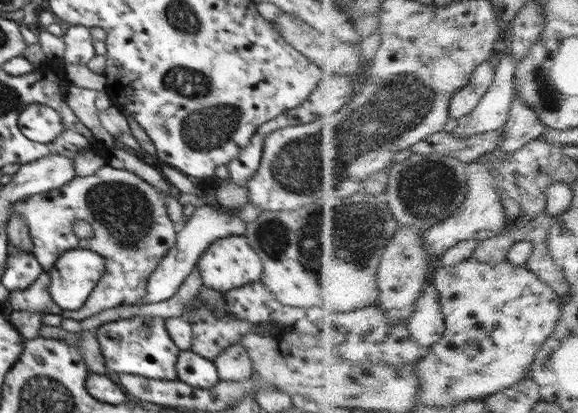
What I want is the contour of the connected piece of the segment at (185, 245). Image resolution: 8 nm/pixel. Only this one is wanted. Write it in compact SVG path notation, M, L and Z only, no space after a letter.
M208 206L197 208L182 230L177 233L175 246L164 255L164 258L158 263L158 267L154 269L154 273L148 277L146 295L139 300L139 306L156 304L174 296L182 282L196 266L202 253L209 248L212 242L220 238L232 237L233 235L244 236L246 230L246 222L240 218L236 211L222 210L221 208L214 210L214 208Z

